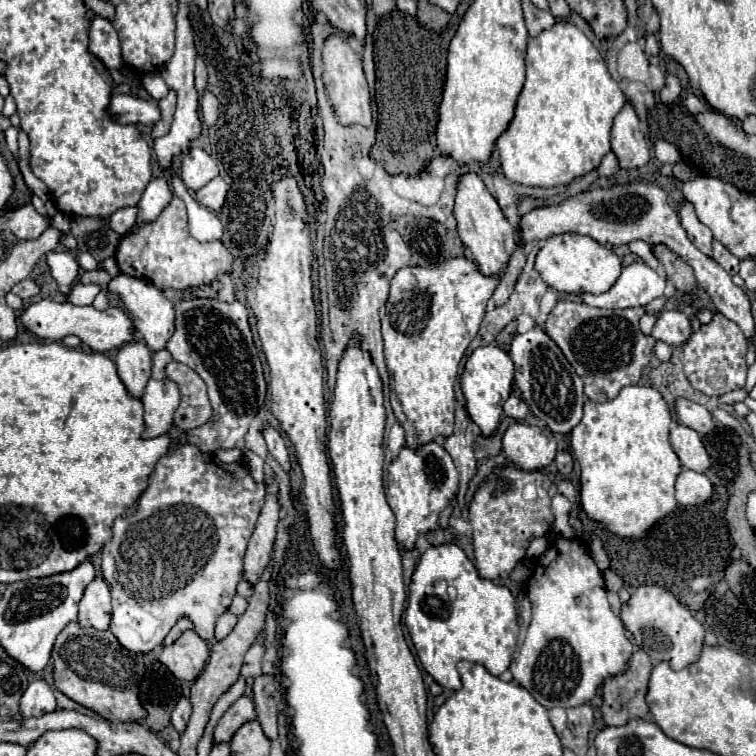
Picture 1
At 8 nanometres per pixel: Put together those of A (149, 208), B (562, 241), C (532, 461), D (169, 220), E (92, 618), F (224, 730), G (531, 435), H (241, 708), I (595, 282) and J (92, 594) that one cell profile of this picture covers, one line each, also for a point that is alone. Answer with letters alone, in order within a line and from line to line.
A
B I
C G
D
E J
F H

